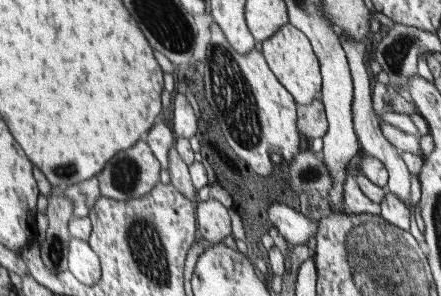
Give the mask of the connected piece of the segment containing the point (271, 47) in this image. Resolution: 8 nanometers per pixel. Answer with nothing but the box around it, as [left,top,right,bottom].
[258,22,322,104]

